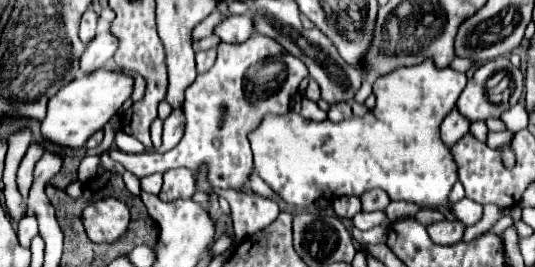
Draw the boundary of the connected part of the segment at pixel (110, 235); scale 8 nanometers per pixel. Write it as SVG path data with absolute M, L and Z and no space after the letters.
M106 198L94 204L88 204L82 212L82 222L86 234L92 242L114 242L120 238L130 223L130 210L124 202Z

